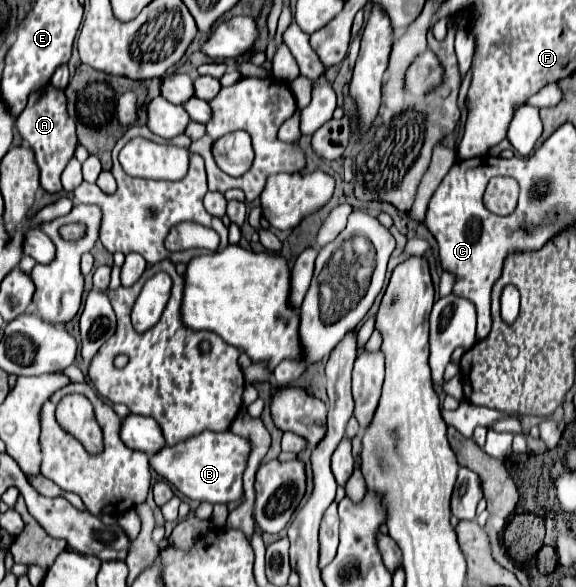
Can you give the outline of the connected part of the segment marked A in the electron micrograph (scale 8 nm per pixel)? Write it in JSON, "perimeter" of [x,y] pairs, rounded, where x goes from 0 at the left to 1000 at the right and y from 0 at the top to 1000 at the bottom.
{"perimeter":[[[90,143],[80,147],[76,153],[56,160],[49,167],[45,184],[38,187],[38,194],[28,201],[28,215],[35,232],[42,235],[42,242],[52,245],[52,252],[63,262],[63,276],[69,286],[69,313],[83,330],[101,330],[108,327],[108,313],[104,313],[104,296],[115,286],[115,279],[122,276],[122,269],[128,266],[132,256],[132,211],[125,208],[125,201],[115,191],[115,167],[108,153],[97,153]]]}

